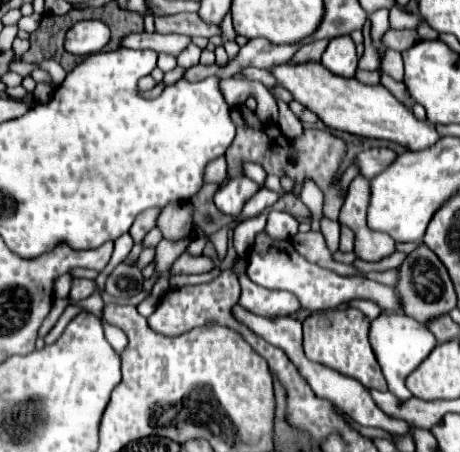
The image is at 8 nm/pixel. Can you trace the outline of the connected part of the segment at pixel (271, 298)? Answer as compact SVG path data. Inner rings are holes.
M246 272L238 274L238 280L242 286L240 304L258 316L272 318L272 316L282 316L282 314L294 314L300 310L298 298L290 292L274 292L274 290L260 288L254 282L250 282Z

